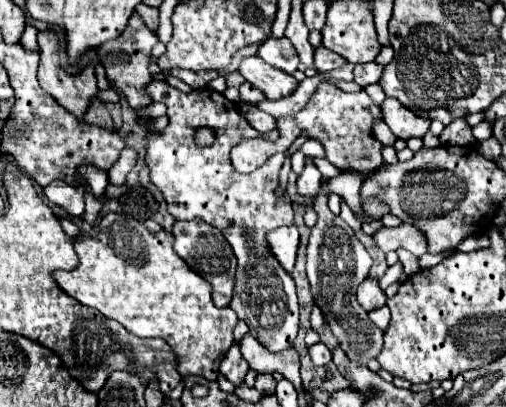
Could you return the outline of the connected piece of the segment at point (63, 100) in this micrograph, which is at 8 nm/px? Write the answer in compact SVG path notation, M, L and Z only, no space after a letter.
M39 32L37 40L39 40L39 46L41 46L41 64L39 64L39 84L41 84L41 88L45 88L45 92L51 94L77 120L83 120L83 116L87 114L93 98L97 96L95 70L87 68L81 74L69 74L65 70L61 70L61 66L59 66L59 44L57 44L55 34L53 32Z

